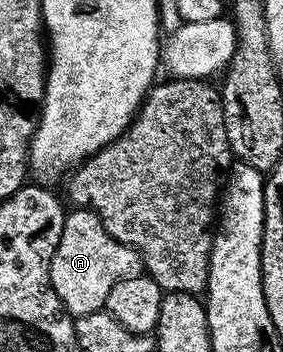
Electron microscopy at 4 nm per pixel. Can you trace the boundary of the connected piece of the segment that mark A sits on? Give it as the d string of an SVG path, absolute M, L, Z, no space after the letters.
M74 208L67 213L64 232L60 232L60 244L50 261L50 287L71 316L103 309L108 292L112 292L117 282L143 273L143 270L138 253L108 236L104 224L91 210Z

